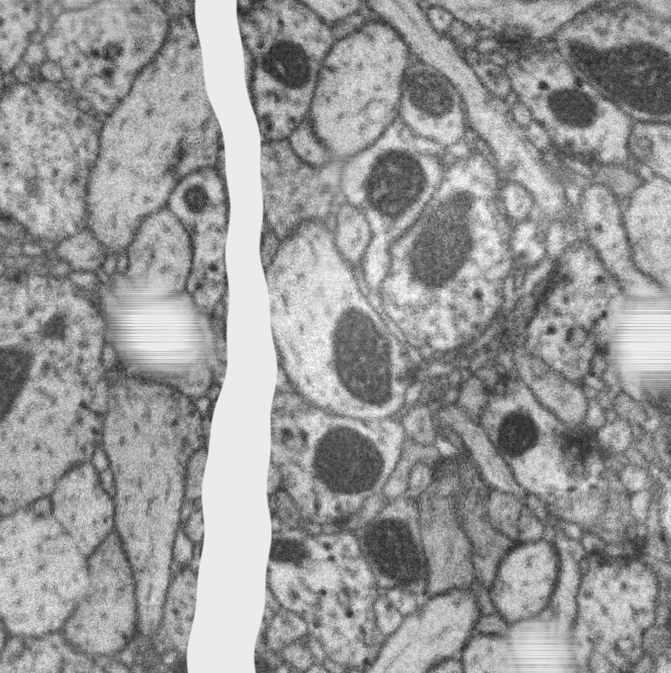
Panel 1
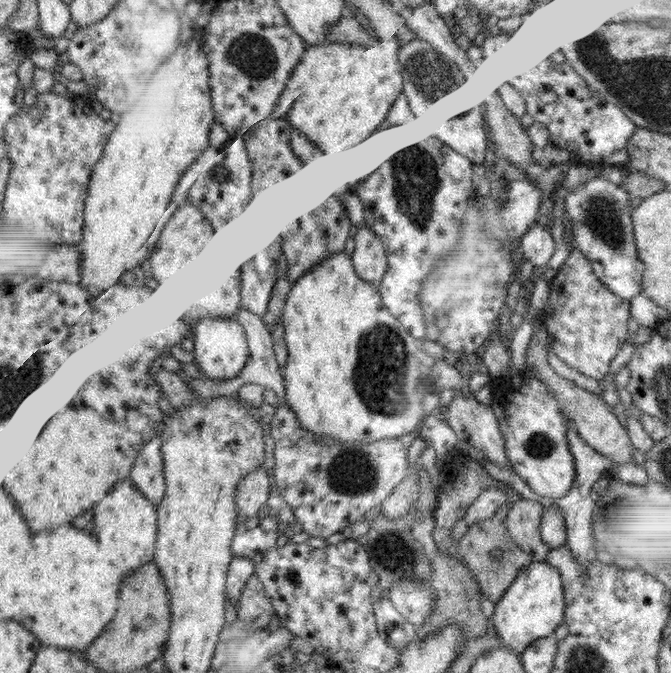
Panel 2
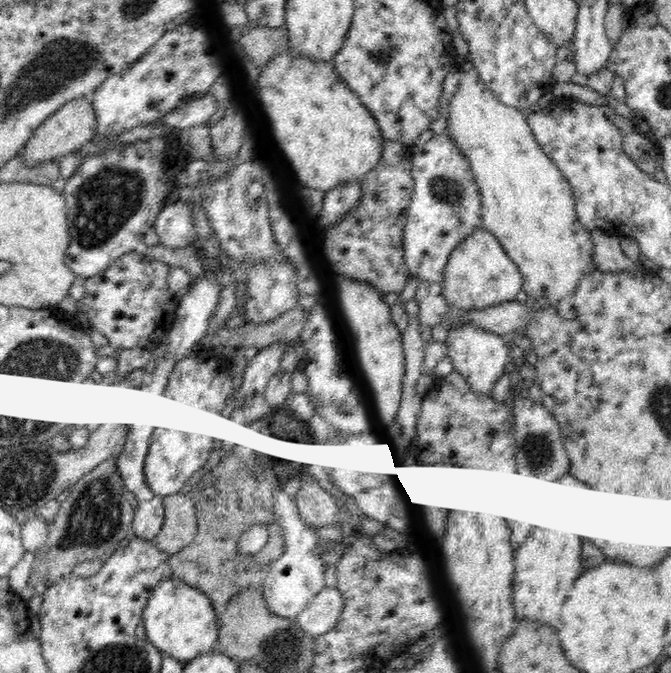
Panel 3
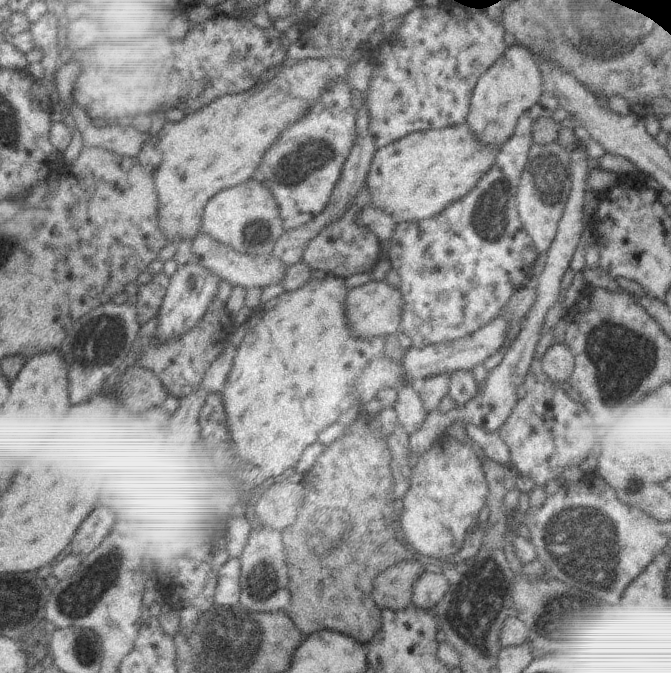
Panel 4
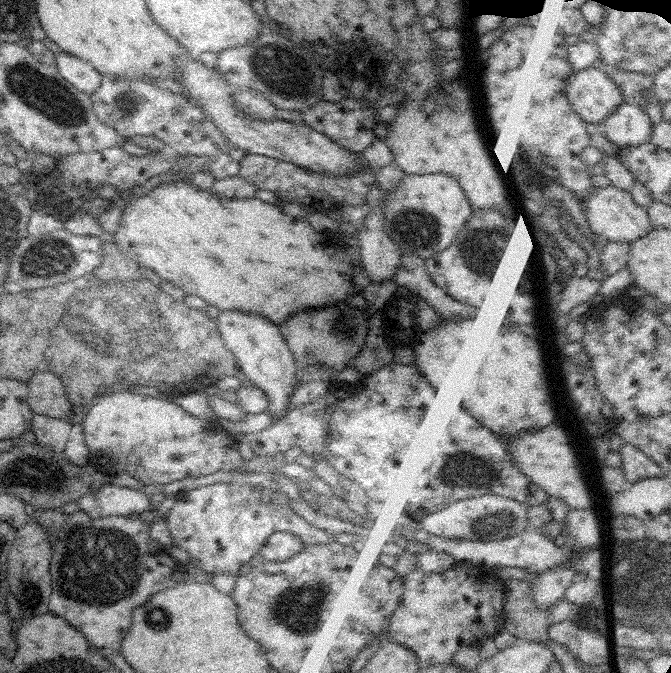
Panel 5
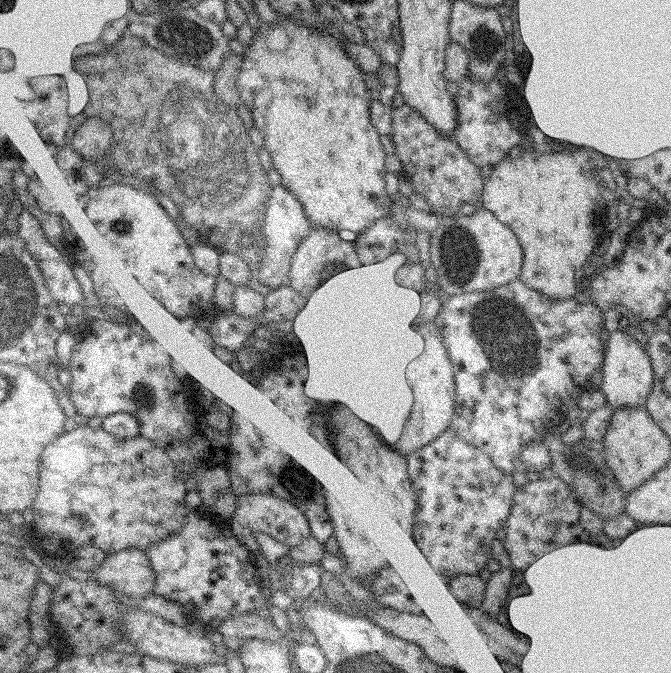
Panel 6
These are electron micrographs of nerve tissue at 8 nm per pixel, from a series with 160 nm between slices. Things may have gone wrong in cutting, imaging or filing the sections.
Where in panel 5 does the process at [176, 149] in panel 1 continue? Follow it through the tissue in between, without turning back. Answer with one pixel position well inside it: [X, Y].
[466, 134]

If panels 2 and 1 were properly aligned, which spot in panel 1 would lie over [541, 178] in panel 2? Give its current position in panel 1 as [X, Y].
[525, 173]

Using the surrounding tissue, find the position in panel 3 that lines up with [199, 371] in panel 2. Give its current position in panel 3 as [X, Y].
[487, 352]

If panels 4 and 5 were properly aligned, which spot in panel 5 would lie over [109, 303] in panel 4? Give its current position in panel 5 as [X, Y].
[333, 94]

